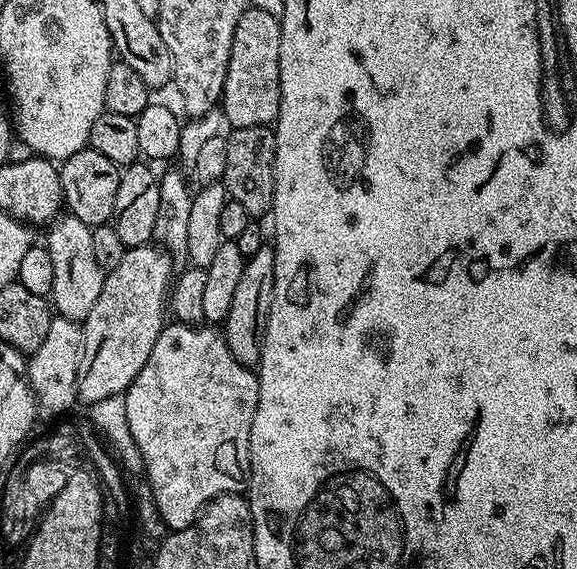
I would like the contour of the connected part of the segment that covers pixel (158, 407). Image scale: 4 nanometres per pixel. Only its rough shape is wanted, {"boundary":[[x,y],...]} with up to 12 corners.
{"boundary":[[170,321],[124,396],[170,531],[249,481],[259,377]]}

